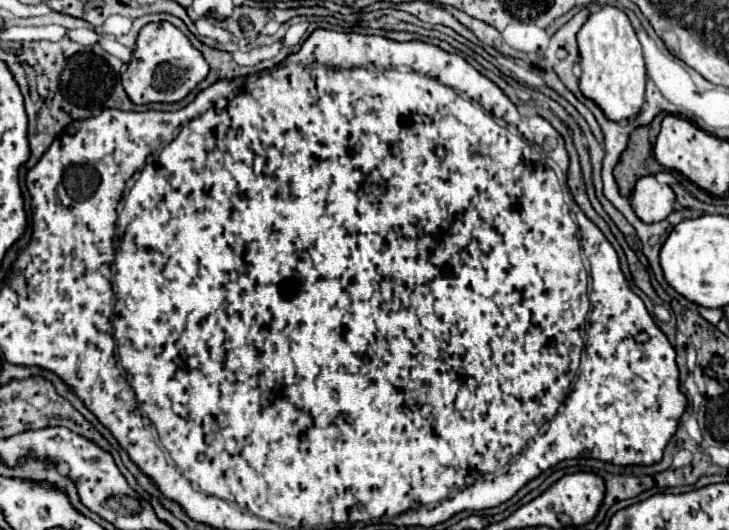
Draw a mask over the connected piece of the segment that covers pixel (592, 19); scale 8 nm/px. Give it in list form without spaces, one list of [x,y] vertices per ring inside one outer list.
[[[603,6],[597,12],[591,12],[587,24],[577,34],[581,68],[583,74],[579,78],[579,88],[585,98],[593,100],[603,114],[613,120],[629,120],[635,118],[645,104],[645,60],[641,42],[627,18],[625,12],[613,6]]]

